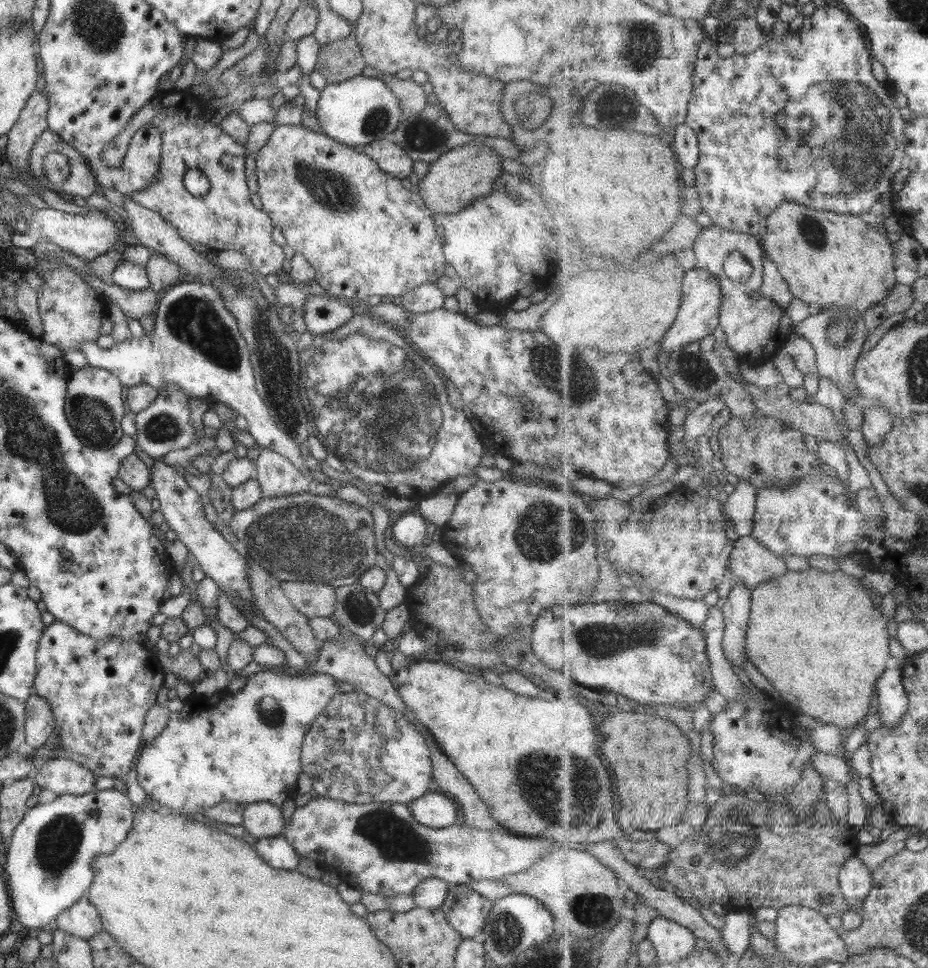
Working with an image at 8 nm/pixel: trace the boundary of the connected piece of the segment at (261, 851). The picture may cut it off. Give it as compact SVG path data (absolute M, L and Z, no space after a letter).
M282 836L256 839L253 848L271 868L275 869L291 871L301 859Z

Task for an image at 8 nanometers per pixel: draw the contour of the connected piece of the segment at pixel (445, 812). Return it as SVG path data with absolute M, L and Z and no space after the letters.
M431 791L408 804L412 817L431 828L445 828L460 820L458 804L441 792Z

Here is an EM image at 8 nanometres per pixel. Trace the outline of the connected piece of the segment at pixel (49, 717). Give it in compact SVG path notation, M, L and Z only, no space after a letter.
M32 692L24 700L25 724L24 735L27 747L33 750L47 742L54 728L54 716L51 705L39 695Z

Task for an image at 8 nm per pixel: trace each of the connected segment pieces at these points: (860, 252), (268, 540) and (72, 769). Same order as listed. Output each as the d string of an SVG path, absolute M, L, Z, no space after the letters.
M782 202L782 204L768 216L767 226L766 233L760 236L764 250L781 271L783 278L789 284L794 296L804 300L807 304L817 304L819 310L836 305L843 308L843 310L853 309L863 316L868 308L883 302L884 298L888 297L892 293L893 288L895 288L895 285L897 285L895 266L893 266L893 256L891 255L893 243L887 239L886 235L883 236L879 227L874 226L872 223L868 223L863 217L855 216L851 213L838 213L830 210L814 209L796 202Z
M300 493L261 499L251 508L235 512L229 525L224 528L231 529L245 546L246 556L253 563L280 581L326 584L334 589L356 584L366 570L375 566L377 557L370 512L361 506L343 502L336 496L329 498Z
M65 758L49 759L33 776L33 782L41 790L82 795L94 788L96 776L77 762Z

